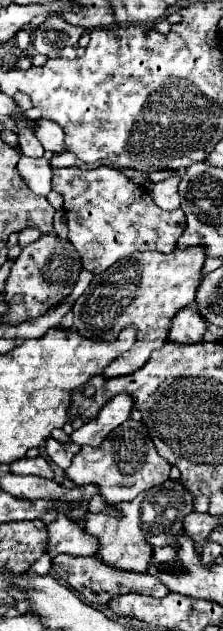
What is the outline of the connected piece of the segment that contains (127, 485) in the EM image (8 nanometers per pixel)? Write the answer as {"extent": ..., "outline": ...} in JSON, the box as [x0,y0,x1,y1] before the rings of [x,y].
{"extent":[65,418,171,506],"outline":[[[129,418],[113,432],[109,432],[101,446],[83,446],[79,454],[73,456],[71,466],[65,470],[65,478],[69,478],[75,486],[95,484],[103,500],[111,506],[117,506],[121,502],[131,502],[137,494],[167,482],[169,470],[171,464],[157,454],[147,428],[143,428],[143,422],[135,422]]]}

